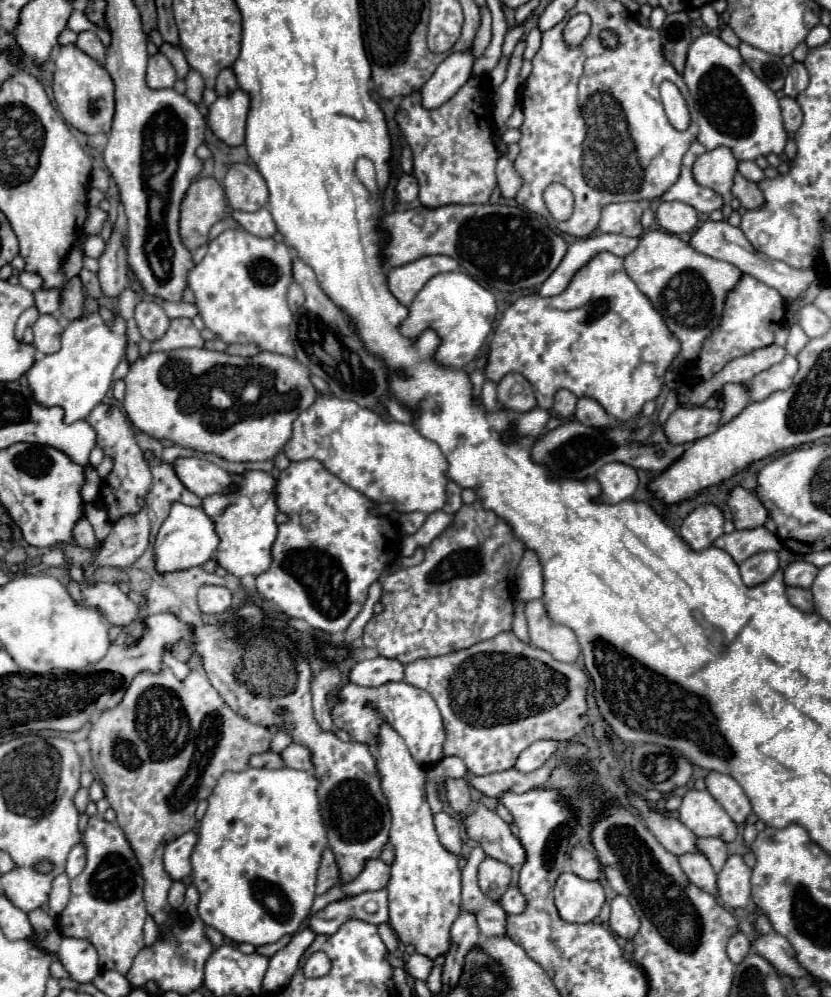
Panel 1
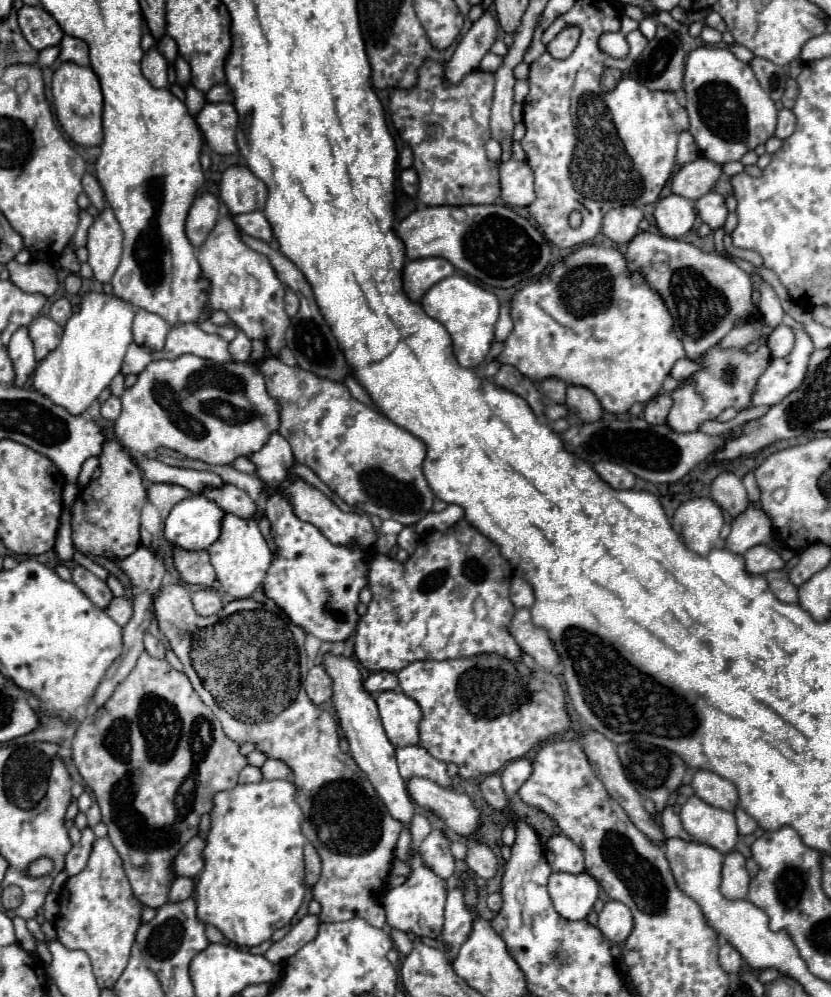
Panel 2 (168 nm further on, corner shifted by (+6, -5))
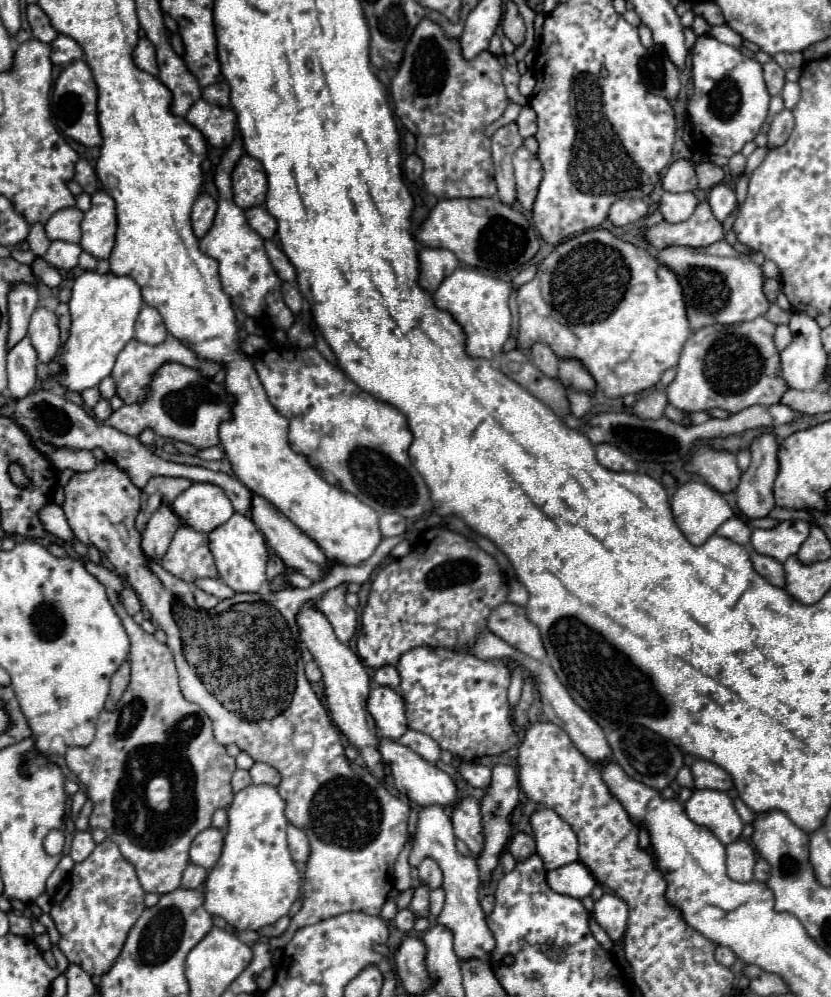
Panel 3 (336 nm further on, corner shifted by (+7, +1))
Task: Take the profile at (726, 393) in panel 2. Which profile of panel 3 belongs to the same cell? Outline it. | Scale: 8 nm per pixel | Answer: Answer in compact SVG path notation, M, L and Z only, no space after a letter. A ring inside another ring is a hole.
M759 316L751 322L713 326L705 330L709 332L695 332L683 346L677 364L677 376L667 386L669 404L689 414L713 408L721 408L733 414L755 404L777 404L787 386L777 376L779 352L773 344L775 324Z

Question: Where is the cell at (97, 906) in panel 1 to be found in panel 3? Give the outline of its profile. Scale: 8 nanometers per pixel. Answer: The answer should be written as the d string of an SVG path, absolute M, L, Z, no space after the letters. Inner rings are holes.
M113 840L95 846L89 860L75 864L71 872L71 890L63 902L51 908L51 918L61 934L59 948L69 962L81 964L91 976L107 974L121 954L129 928L145 910L145 892L137 880L135 868L121 856Z

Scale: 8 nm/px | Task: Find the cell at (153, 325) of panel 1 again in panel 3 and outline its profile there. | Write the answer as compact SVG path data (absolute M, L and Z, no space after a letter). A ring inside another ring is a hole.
M143 306L135 322L135 338L145 344L161 344L165 336L167 336L167 328L157 308Z

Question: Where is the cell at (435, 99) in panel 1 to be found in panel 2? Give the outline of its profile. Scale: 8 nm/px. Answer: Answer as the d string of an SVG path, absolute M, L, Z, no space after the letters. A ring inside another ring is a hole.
M484 10L484 14L464 34L460 44L456 46L454 56L446 64L446 78L452 84L458 84L466 74L480 68L480 60L496 42L496 30L498 24L494 16L490 14L490 10Z

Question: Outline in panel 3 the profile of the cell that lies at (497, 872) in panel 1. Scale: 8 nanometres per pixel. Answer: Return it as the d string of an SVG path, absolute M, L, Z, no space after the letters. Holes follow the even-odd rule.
M465 798L453 808L453 828L455 828L455 836L463 840L471 856L477 858L483 852L485 832L479 812L479 802L475 798Z

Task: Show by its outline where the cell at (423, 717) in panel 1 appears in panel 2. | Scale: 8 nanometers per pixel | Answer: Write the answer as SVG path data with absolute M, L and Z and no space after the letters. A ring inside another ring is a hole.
M400 690L380 692L376 696L378 712L388 740L394 746L418 744L418 724L422 720L420 706Z

